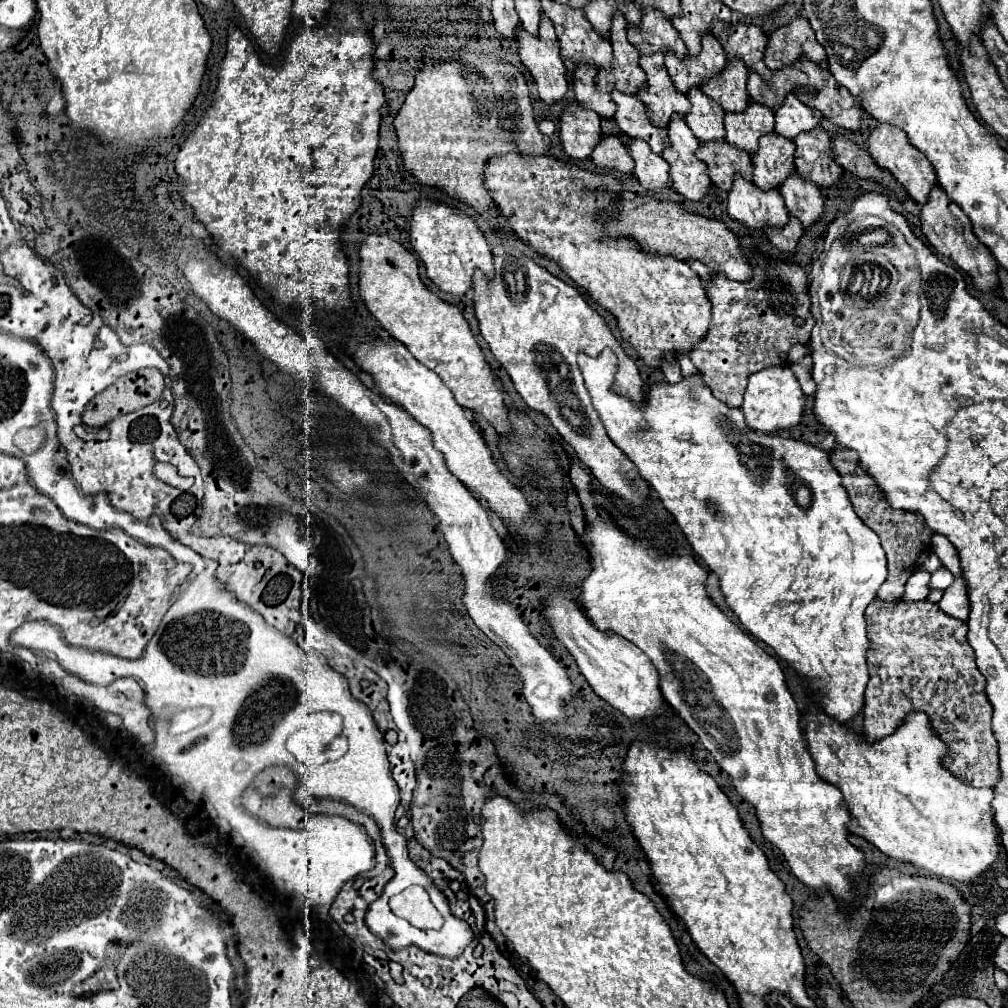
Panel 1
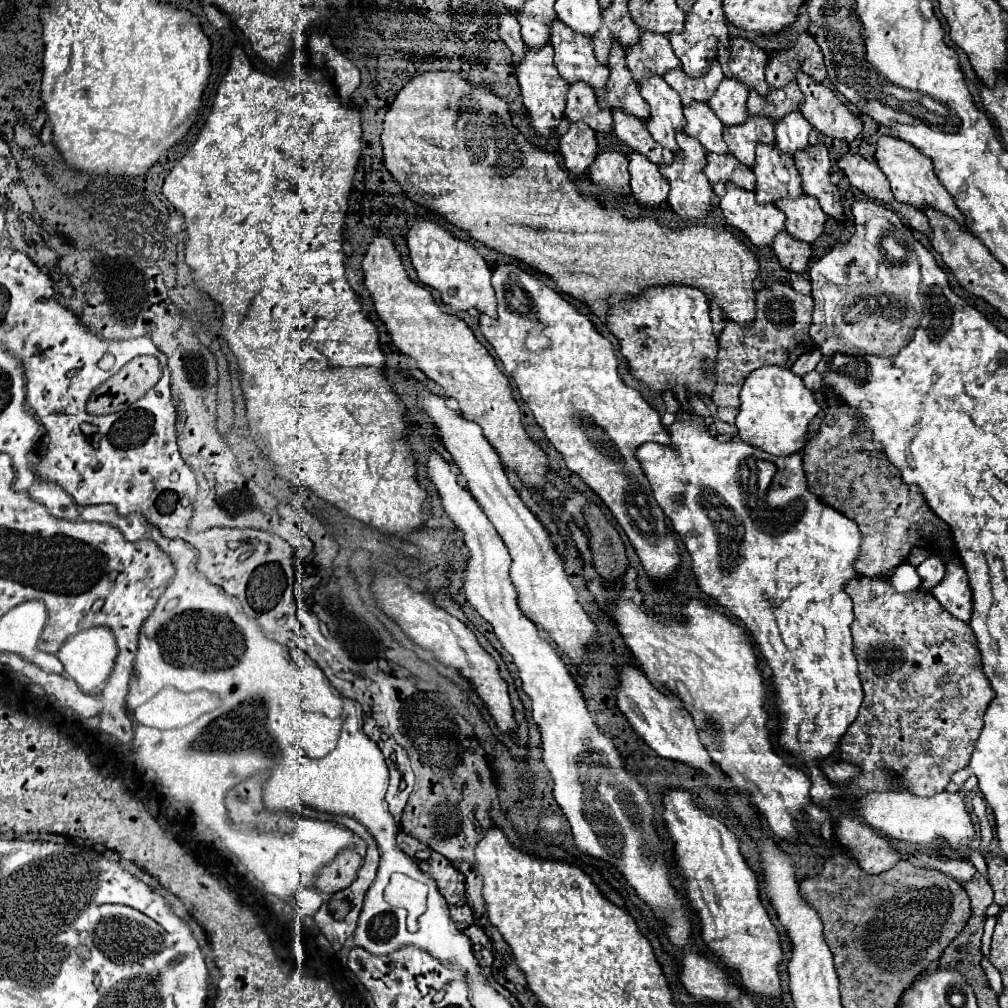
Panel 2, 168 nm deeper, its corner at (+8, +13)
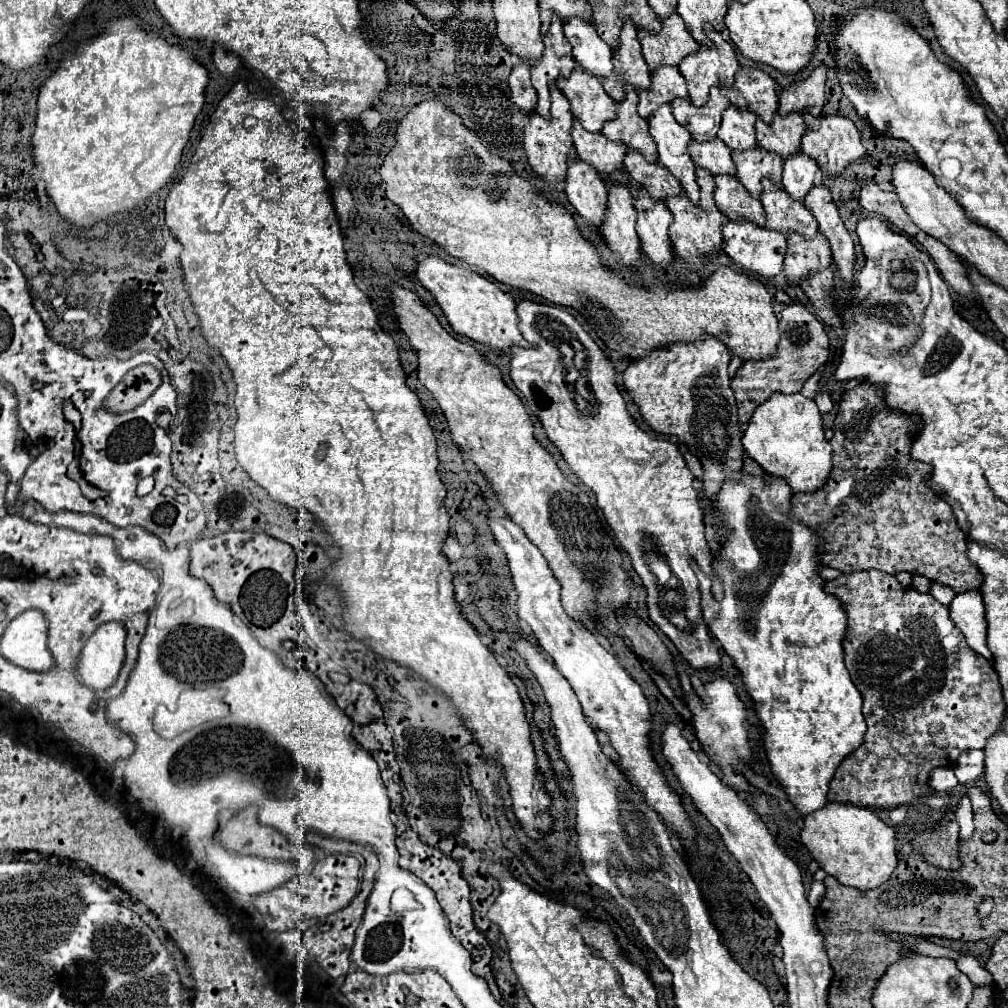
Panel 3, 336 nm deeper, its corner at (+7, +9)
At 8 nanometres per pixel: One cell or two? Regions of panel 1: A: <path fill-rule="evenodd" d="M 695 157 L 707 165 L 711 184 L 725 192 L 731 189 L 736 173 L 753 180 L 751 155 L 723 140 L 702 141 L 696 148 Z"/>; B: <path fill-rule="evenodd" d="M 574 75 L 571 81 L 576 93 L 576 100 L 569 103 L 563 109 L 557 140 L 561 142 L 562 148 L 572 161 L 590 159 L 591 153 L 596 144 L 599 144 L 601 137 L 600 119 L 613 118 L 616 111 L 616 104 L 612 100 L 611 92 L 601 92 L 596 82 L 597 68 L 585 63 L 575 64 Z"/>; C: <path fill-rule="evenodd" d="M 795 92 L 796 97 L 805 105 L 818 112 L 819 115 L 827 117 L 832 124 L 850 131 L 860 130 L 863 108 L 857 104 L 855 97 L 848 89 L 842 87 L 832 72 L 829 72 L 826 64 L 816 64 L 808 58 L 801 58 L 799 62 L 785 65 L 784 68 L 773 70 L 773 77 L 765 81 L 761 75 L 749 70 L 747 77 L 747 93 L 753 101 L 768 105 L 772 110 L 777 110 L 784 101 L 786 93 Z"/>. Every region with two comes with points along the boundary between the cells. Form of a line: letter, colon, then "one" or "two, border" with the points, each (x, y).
A: one
B: two, border (576, 100), (589, 108), (601, 117)
C: two, border (798, 63), (801, 70), (807, 76), (807, 81), (803, 85), (798, 86), (795, 91)

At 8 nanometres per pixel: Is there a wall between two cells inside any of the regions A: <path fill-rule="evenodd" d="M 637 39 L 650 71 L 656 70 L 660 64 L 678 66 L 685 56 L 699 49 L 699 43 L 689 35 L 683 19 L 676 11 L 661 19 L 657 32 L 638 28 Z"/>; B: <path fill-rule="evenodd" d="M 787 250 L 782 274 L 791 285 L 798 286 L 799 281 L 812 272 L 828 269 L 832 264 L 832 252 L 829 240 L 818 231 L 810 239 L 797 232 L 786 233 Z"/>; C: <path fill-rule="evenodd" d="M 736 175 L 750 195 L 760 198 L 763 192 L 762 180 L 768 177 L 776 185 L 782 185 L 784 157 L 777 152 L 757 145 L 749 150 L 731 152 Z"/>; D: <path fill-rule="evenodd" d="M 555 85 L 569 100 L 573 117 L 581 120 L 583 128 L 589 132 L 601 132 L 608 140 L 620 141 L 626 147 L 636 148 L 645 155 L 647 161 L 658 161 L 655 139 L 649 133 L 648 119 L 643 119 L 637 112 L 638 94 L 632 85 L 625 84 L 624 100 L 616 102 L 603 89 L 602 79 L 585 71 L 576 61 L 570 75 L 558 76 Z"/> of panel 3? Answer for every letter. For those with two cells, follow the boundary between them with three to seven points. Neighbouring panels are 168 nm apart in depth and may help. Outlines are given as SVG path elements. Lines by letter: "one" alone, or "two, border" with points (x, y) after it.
A: one
B: one
C: one
D: two, border (616, 102), (614, 115), (602, 124), (601, 131)

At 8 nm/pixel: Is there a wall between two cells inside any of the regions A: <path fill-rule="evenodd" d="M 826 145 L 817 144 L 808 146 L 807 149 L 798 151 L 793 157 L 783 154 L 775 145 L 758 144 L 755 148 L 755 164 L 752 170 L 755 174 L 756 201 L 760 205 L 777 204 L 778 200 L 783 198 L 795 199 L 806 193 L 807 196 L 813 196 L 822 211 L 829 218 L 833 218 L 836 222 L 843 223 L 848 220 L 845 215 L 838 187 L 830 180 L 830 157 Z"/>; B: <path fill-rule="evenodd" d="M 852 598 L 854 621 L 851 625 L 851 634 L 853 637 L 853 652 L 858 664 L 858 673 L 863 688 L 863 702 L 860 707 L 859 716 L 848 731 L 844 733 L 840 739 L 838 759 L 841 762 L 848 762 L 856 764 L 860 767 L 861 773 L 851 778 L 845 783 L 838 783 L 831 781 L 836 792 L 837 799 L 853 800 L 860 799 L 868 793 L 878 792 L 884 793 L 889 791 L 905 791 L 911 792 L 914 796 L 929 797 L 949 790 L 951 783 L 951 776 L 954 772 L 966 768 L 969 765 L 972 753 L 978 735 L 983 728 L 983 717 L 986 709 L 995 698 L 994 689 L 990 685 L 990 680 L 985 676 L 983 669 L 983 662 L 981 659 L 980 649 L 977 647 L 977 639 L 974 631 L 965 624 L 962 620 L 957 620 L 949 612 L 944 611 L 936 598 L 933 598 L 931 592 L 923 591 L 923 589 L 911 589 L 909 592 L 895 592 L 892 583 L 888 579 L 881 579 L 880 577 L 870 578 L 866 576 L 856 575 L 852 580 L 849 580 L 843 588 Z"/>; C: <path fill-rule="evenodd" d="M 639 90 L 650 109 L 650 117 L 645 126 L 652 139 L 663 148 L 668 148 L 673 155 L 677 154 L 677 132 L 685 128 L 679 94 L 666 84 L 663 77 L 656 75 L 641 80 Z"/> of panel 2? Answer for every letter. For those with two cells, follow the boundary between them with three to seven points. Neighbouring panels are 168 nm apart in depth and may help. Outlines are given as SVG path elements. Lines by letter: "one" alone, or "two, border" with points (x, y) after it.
A: two, border (793, 157), (793, 164), (801, 179), (801, 188), (805, 192)
B: one
C: one

